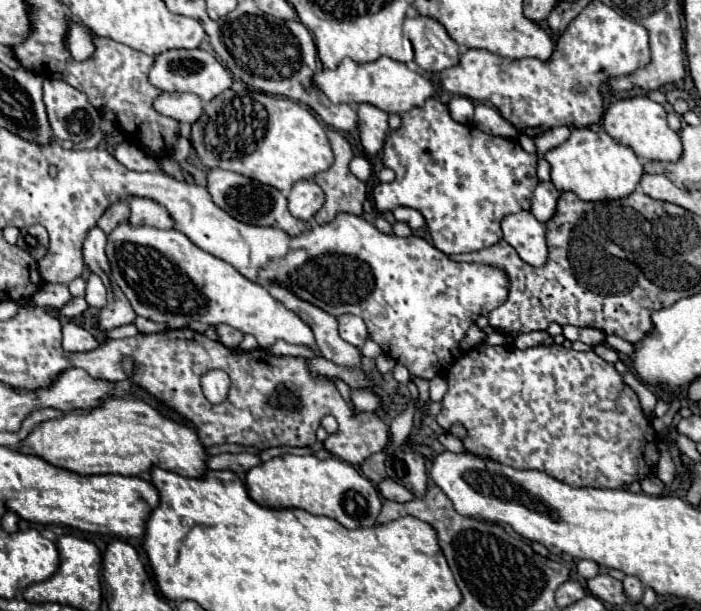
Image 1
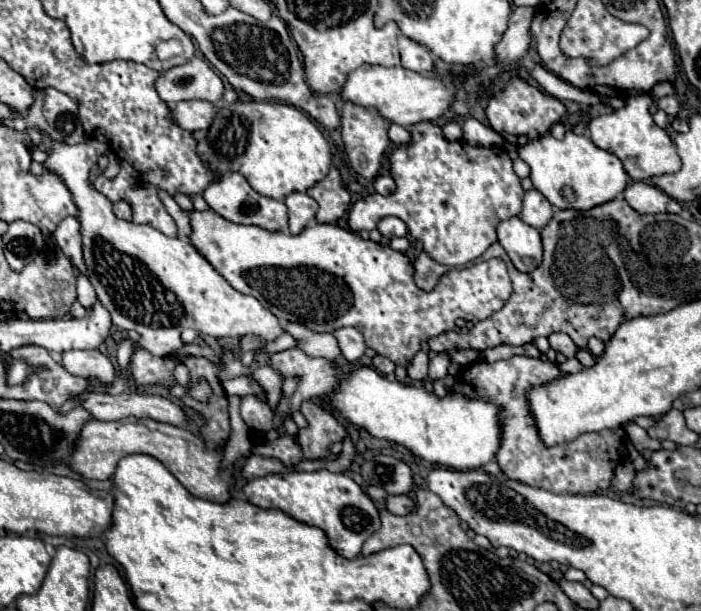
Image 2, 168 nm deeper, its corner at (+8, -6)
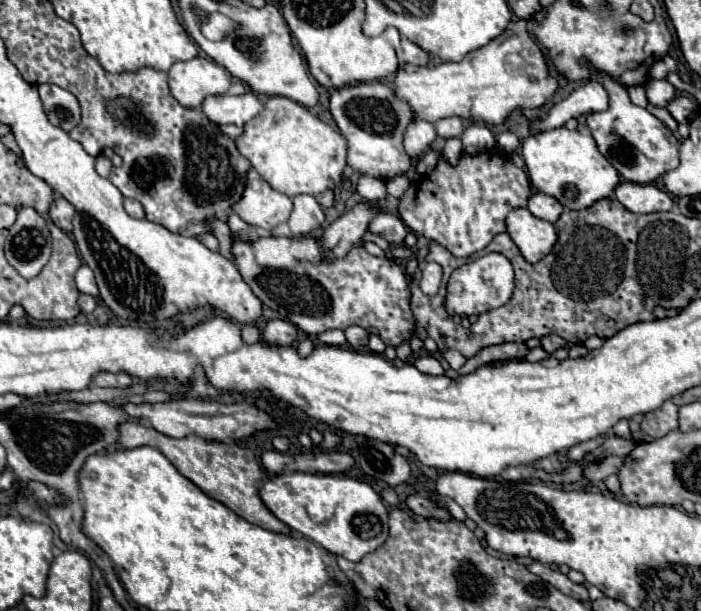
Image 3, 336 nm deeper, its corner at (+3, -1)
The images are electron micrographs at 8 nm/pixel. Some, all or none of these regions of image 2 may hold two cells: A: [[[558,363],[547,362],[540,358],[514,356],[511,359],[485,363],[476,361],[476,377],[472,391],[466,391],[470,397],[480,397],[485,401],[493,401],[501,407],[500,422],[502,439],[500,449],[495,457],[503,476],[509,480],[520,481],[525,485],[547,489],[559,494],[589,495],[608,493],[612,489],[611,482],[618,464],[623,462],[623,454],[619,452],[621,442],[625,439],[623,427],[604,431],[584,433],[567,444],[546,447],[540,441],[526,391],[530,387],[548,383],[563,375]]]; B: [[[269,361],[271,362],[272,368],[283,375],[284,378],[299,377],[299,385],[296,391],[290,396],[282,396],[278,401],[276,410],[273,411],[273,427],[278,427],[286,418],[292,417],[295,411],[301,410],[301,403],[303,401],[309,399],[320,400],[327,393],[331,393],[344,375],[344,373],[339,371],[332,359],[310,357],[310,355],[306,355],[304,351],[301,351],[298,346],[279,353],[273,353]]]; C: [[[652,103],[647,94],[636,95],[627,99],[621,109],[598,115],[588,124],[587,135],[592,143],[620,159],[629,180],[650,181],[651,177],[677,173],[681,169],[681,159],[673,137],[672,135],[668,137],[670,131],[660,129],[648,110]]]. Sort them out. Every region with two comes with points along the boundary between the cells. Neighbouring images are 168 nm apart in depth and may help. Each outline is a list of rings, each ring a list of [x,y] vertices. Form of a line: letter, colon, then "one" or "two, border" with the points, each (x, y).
A: one
B: one
C: one

